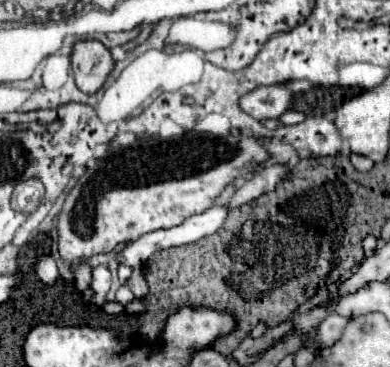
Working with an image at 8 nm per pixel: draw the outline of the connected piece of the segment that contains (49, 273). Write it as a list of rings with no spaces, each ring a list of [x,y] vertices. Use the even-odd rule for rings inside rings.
[[[43,257],[39,263],[37,263],[37,275],[43,283],[51,285],[57,281],[59,277],[59,269],[57,269],[57,263],[53,257]]]

